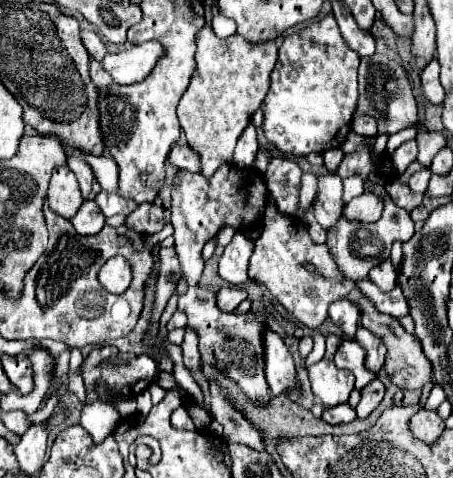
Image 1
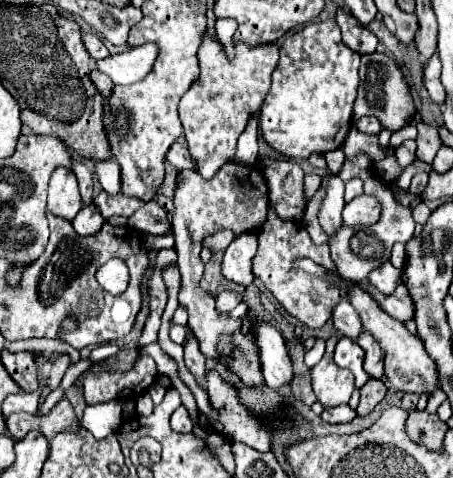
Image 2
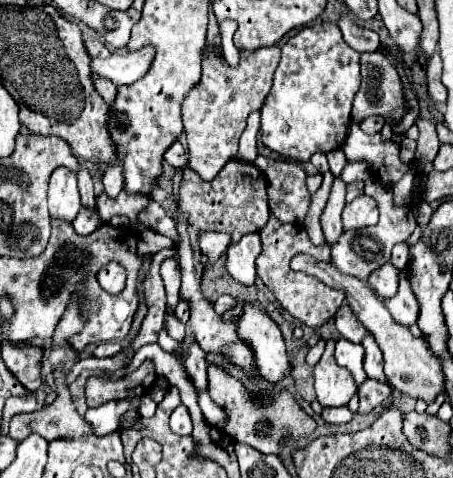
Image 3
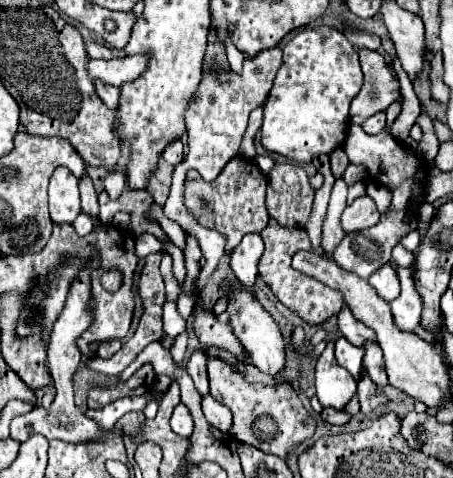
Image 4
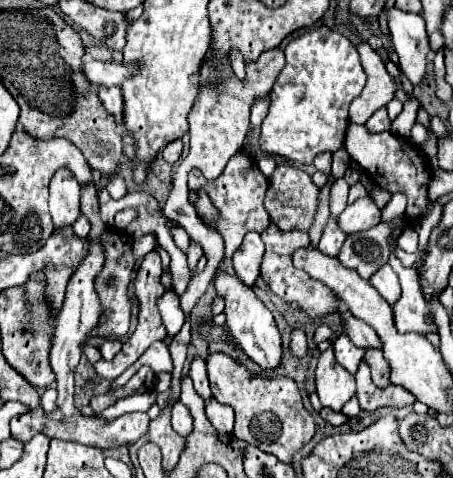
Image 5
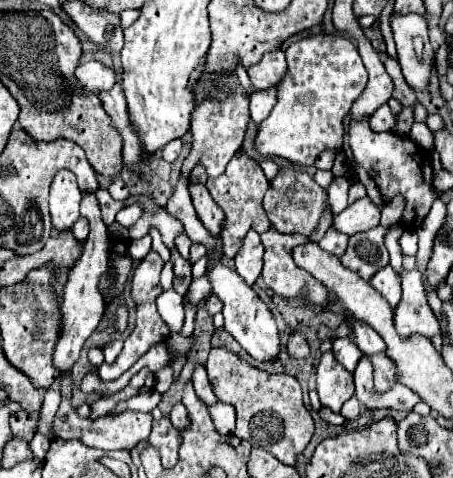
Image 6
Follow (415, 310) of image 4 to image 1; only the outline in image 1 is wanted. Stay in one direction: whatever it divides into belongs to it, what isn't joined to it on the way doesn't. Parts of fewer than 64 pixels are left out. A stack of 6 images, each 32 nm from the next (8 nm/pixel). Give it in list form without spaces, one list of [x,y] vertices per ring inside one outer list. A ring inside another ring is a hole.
[[[368,278],[358,280],[356,288],[376,306],[378,312],[390,314],[394,318],[408,314],[408,302],[404,300],[404,294],[400,292],[400,288],[392,288],[390,292],[380,292],[376,284],[372,284]]]

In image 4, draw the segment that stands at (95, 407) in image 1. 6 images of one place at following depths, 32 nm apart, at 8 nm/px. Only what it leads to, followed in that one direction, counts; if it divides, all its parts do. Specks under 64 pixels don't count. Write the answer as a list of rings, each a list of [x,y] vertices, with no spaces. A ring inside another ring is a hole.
[[[148,392],[140,394],[140,396],[132,396],[132,398],[122,398],[122,400],[116,400],[108,406],[100,408],[100,410],[88,408],[85,416],[88,416],[90,420],[94,420],[96,424],[100,424],[98,426],[100,430],[110,430],[110,428],[114,428],[114,424],[120,416],[124,416],[130,410],[142,410],[148,400],[152,400],[152,394],[148,394]]]

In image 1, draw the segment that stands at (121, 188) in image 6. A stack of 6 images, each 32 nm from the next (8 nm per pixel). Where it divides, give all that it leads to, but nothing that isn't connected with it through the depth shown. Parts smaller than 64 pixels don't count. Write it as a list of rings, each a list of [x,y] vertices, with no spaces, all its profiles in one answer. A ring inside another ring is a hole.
[[[82,154],[82,156],[84,156],[84,160],[92,166],[98,184],[100,184],[104,190],[116,192],[116,190],[118,190],[116,162],[114,162],[110,156],[92,156],[92,154],[90,154],[90,156],[88,156],[88,154]]]

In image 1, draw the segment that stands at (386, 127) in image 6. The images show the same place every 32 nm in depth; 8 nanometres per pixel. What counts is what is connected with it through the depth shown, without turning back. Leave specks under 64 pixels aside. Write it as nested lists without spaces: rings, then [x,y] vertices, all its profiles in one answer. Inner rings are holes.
[[[354,116],[352,120],[352,132],[358,136],[374,136],[376,134],[376,120],[372,120],[372,116]]]

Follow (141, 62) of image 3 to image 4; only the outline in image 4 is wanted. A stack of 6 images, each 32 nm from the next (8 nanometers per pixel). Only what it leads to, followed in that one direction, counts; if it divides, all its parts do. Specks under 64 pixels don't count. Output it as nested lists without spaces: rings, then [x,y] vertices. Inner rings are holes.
[[[132,54],[132,56],[114,56],[110,60],[90,60],[88,72],[92,80],[104,80],[114,86],[122,86],[124,82],[132,82],[146,70],[148,54]]]

